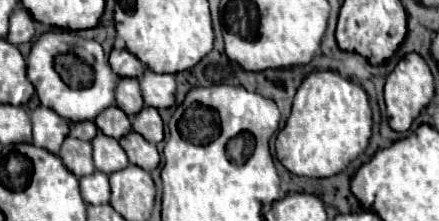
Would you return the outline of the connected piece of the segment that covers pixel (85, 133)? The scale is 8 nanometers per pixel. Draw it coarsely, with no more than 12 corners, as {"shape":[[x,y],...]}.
{"shape":[[92,121],[70,125],[70,135],[82,141],[94,139],[98,127]]}

